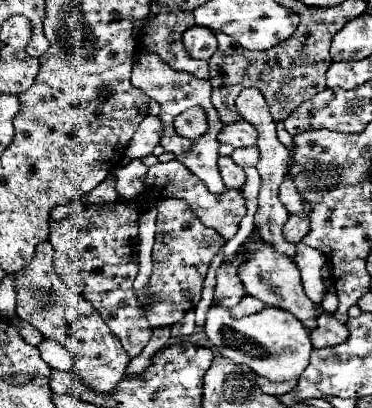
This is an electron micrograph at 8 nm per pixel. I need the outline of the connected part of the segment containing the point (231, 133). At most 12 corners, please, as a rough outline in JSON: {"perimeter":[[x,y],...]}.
{"perimeter":[[238,120],[220,132],[220,142],[234,148],[254,146],[258,130]]}

